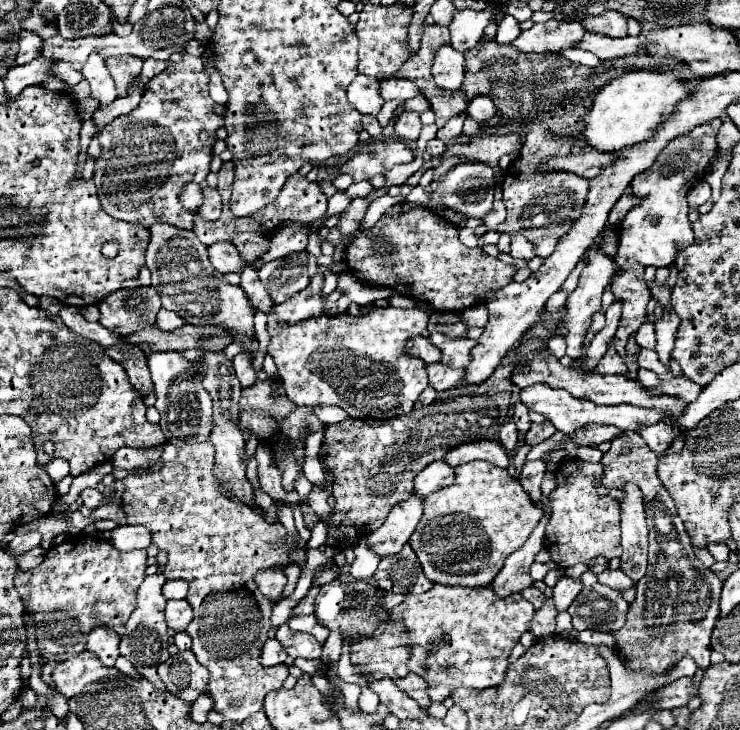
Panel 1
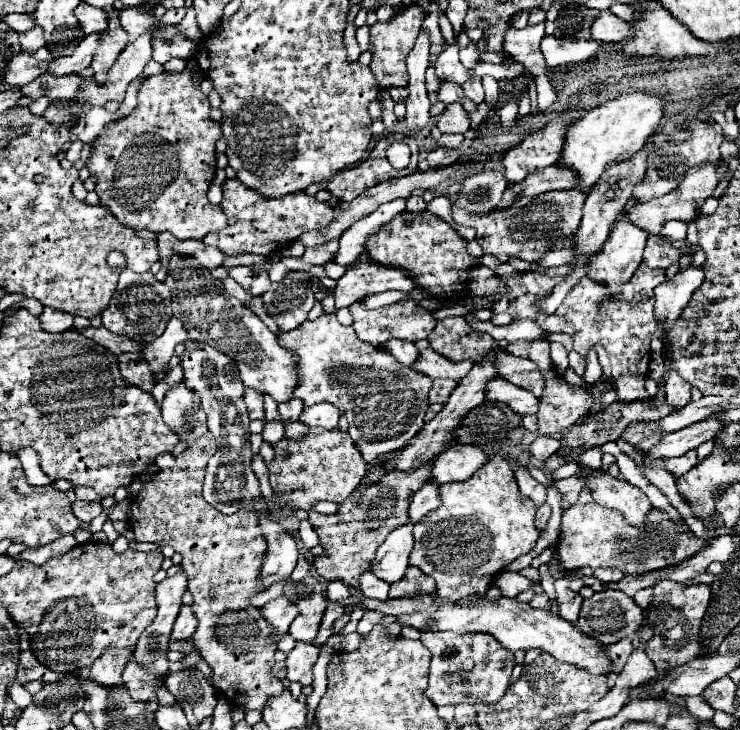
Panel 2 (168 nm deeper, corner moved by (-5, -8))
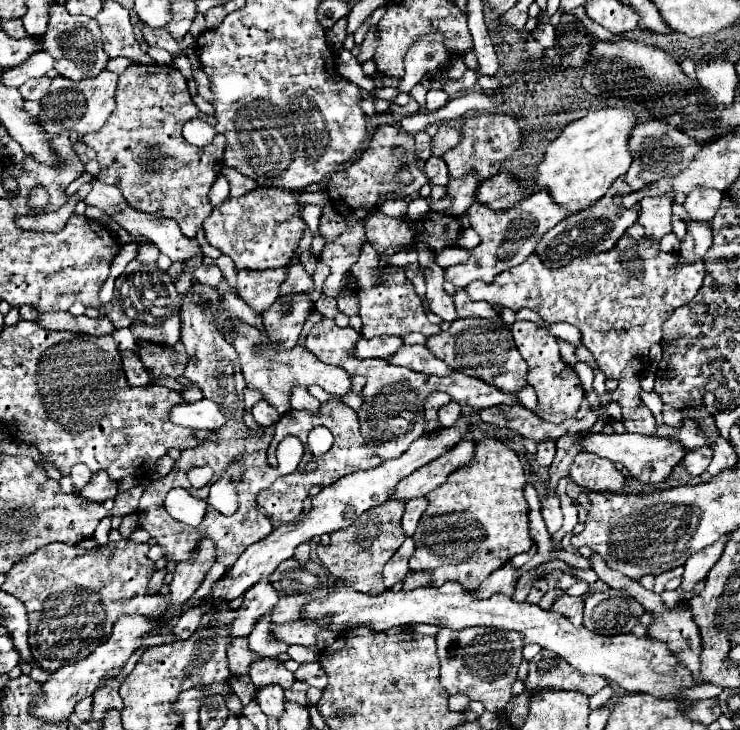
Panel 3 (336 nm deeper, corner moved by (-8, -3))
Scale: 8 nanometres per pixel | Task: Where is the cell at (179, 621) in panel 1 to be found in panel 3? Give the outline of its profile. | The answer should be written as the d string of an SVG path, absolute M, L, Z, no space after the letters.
M201 607L187 609L187 613L181 613L179 619L175 621L173 633L175 633L179 639L187 639L187 637L191 637L193 631L197 629L199 621L201 621L201 615L203 615L203 609L201 609Z

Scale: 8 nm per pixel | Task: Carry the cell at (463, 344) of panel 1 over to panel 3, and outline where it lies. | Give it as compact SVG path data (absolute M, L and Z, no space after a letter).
M405 345L405 347L399 349L399 353L395 353L387 361L393 363L393 365L401 365L401 367L419 371L419 373L427 373L427 375L447 377L455 371L445 361L435 357L425 345Z

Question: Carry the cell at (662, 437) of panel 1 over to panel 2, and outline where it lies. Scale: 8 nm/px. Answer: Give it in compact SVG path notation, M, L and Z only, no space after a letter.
M692 450L692 452L688 452L688 454L680 456L680 458L668 458L668 460L664 460L664 464L666 464L666 470L670 474L674 474L676 478L680 478L688 470L692 470L692 466L698 464L698 456L696 456L696 450Z

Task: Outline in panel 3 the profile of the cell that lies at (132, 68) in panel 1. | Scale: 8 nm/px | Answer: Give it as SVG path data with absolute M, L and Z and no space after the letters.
M103 69L103 73L99 73L97 77L81 79L81 81L71 81L61 75L55 77L47 95L39 101L41 103L41 113L39 113L41 127L51 135L59 135L65 131L67 133L73 131L77 135L99 131L115 109L117 79L119 79L119 75L109 73L107 69Z

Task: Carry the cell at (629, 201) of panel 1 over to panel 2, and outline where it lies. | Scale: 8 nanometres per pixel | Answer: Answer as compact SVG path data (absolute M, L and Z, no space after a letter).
M704 164L704 166L698 166L698 168L690 168L686 172L686 178L670 194L666 194L662 198L656 198L656 200L650 200L650 202L644 202L644 204L636 204L626 214L640 228L644 228L650 234L658 236L661 234L662 222L668 222L668 220L682 220L686 224L694 222L700 214L700 208L702 208L704 200L708 196L712 196L718 182L720 182L720 178L716 174L716 164Z

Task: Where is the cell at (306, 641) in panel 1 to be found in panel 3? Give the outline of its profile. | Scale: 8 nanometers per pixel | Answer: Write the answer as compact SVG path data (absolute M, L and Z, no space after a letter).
M319 661L303 663L303 665L295 671L295 679L297 679L297 681L305 681L307 685L313 685L313 687L317 687L317 689L325 689L325 687L327 687L327 675L323 673L323 667L319 665Z

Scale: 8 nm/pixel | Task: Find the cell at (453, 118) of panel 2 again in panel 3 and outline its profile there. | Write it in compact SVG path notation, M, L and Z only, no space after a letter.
M439 125L439 131L437 135L433 137L433 147L431 147L431 153L433 155L443 155L445 151L453 149L461 139L461 133L457 127L451 127L451 125Z

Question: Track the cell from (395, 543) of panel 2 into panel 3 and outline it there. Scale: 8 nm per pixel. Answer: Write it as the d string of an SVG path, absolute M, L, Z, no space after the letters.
M405 537L403 545L395 551L395 555L389 559L389 563L383 569L383 581L385 581L385 587L387 589L393 587L397 581L403 581L405 579L405 575L409 573L407 563L409 563L413 551L415 551L413 539L411 537Z

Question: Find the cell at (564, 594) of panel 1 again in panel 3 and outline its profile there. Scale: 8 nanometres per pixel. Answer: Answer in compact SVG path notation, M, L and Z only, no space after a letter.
M563 593L551 607L551 611L563 613L565 617L569 617L569 621L573 625L583 625L583 597L571 597L567 593Z

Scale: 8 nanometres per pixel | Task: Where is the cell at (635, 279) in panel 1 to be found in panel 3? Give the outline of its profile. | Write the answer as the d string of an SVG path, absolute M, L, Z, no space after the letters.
M637 241L635 245L625 245L625 253L619 251L621 255L635 255L637 251L641 253L639 257L617 257L617 249L613 249L615 257L609 257L609 251L605 251L605 255L579 255L575 257L575 261L567 263L565 267L559 269L551 269L547 265L543 265L543 261L539 261L537 255L531 255L525 263L511 267L503 273L499 273L499 277L495 277L495 281L491 285L483 285L483 281L473 281L471 285L467 285L467 295L473 301L487 301L489 305L503 305L509 307L513 311L519 311L523 307L533 309L535 313L539 313L545 321L553 323L553 321L565 321L575 325L581 331L581 341L583 345L593 353L597 367L607 375L607 379L615 379L617 381L617 389L609 391L609 395L621 405L623 411L623 425L627 427L627 431L631 433L641 433L641 435L655 435L655 415L649 411L649 407L645 407L645 403L641 401L641 377L643 371L650 365L649 349L651 345L661 341L661 325L663 321L681 305L685 305L687 301L691 301L695 297L695 293L699 291L703 277L705 277L705 267L701 259L695 261L685 261L681 257L673 257L667 253L661 253L659 245L655 241Z

